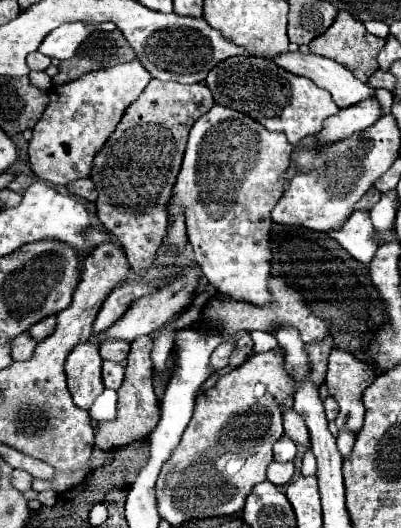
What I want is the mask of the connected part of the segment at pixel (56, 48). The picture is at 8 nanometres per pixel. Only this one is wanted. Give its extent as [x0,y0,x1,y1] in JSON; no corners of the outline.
[39,21,109,59]

